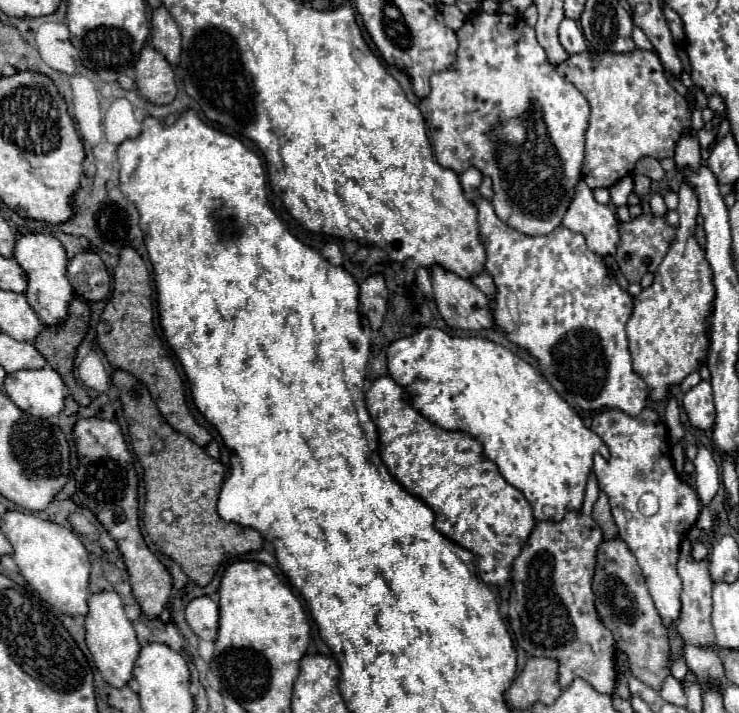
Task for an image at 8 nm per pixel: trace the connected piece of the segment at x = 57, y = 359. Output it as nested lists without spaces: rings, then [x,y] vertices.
[[[74,298],[70,302],[70,308],[68,308],[68,318],[58,324],[58,326],[46,326],[40,336],[36,338],[34,346],[38,348],[38,352],[50,362],[50,366],[62,376],[62,380],[66,380],[66,386],[68,386],[68,392],[72,394],[72,398],[80,404],[80,406],[88,406],[90,404],[90,396],[84,388],[78,388],[76,380],[74,380],[74,374],[72,374],[72,368],[74,368],[74,356],[76,356],[76,348],[80,346],[82,338],[86,336],[88,332],[88,324],[90,324],[90,306],[80,300],[80,298]]]

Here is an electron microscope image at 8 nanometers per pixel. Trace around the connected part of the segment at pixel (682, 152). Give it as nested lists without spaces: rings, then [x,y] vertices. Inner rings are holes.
[[[692,130],[692,134],[684,134],[680,140],[678,140],[678,148],[676,148],[676,168],[682,170],[686,168],[686,164],[690,164],[690,168],[698,168],[698,164],[702,162],[700,158],[700,144],[698,144],[698,138],[696,138],[696,132]]]

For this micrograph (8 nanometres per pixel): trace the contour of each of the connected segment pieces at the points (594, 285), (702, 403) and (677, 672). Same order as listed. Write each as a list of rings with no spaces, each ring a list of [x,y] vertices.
[[[480,196],[474,200],[474,206],[478,210],[480,242],[486,248],[484,268],[498,288],[494,312],[496,324],[512,342],[526,348],[538,360],[542,376],[576,412],[594,412],[598,408],[610,406],[630,416],[638,416],[638,412],[642,412],[646,406],[648,388],[632,368],[628,338],[624,330],[634,304],[632,296],[614,280],[612,272],[604,264],[604,258],[588,250],[586,238],[582,234],[570,232],[568,228],[558,226],[550,234],[528,236],[512,230],[506,222],[502,222],[496,216],[490,200]]]
[[[702,380],[698,386],[688,390],[682,398],[682,408],[688,414],[688,420],[698,430],[710,430],[714,426],[714,400],[712,400],[712,386],[710,382]]]
[[[680,650],[680,652],[678,652],[678,658],[676,658],[674,664],[672,664],[672,676],[674,676],[676,680],[684,680],[686,672],[688,672],[688,666],[686,666],[686,662],[684,662],[684,658],[682,658],[682,650]]]

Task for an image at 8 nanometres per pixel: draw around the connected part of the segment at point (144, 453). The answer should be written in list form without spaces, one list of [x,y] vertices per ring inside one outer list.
[[[116,370],[112,382],[120,392],[132,450],[144,468],[144,526],[156,548],[178,562],[198,586],[210,584],[222,564],[236,560],[246,552],[262,550],[264,538],[256,530],[226,522],[216,512],[216,502],[226,476],[224,466],[162,418],[148,388],[144,388],[138,378],[124,370]]]

